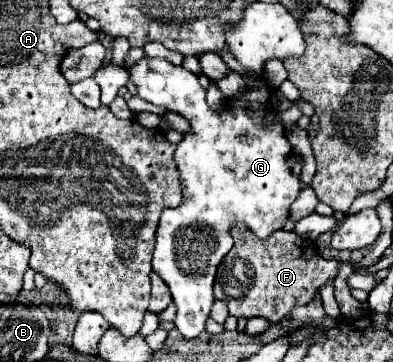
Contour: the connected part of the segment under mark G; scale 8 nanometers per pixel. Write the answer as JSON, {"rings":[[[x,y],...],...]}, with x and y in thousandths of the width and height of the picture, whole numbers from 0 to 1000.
{"rings":[[[364,155],[349,177],[323,182],[323,199],[364,276],[425,293],[435,309],[461,315],[486,343],[486,370],[471,370],[466,392],[450,398],[450,414],[440,425],[455,475],[455,508],[466,525],[466,558],[450,575],[415,580],[389,696],[389,746],[420,773],[450,845],[440,895],[466,934],[486,939],[522,912],[522,890],[547,834],[547,751],[573,702],[593,685],[593,657],[583,646],[588,608],[618,608],[659,657],[690,652],[700,635],[715,635],[725,624],[735,575],[766,530],[766,497],[740,475],[730,453],[730,436],[740,431],[740,398],[725,381],[720,348],[710,337],[690,337],[690,304],[669,298],[679,293],[674,282],[690,282],[690,249],[664,210],[628,210],[628,254],[613,271],[578,276],[562,309],[542,309],[522,282],[522,254],[506,232],[506,215],[466,182],[440,182],[420,160]]]}

